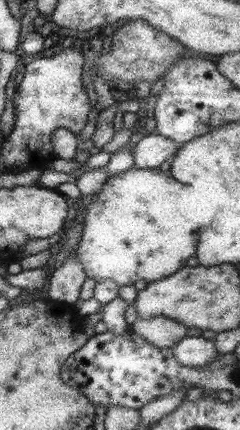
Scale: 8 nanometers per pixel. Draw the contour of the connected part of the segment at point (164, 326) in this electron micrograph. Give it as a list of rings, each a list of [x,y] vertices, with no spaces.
[[[164,316],[146,320],[138,318],[131,327],[136,335],[162,349],[172,349],[186,337],[188,332],[188,328],[185,328],[183,324]]]

